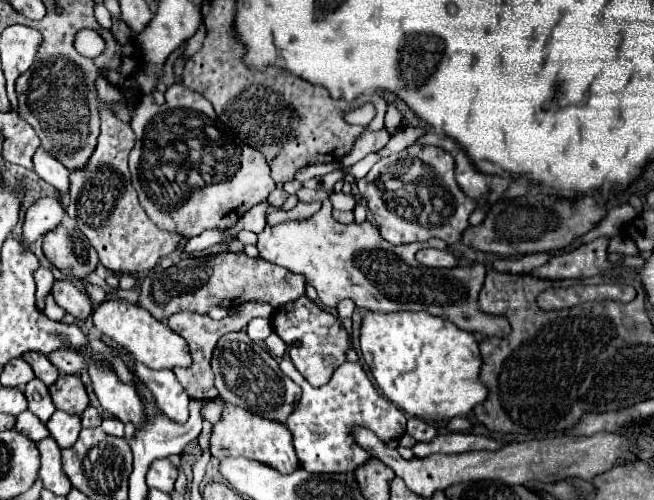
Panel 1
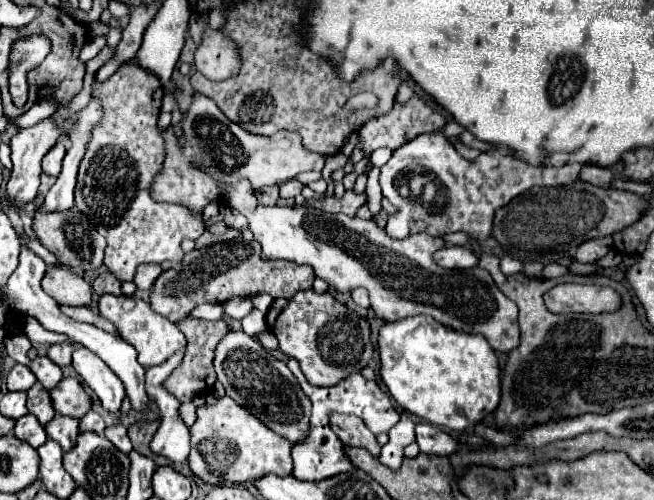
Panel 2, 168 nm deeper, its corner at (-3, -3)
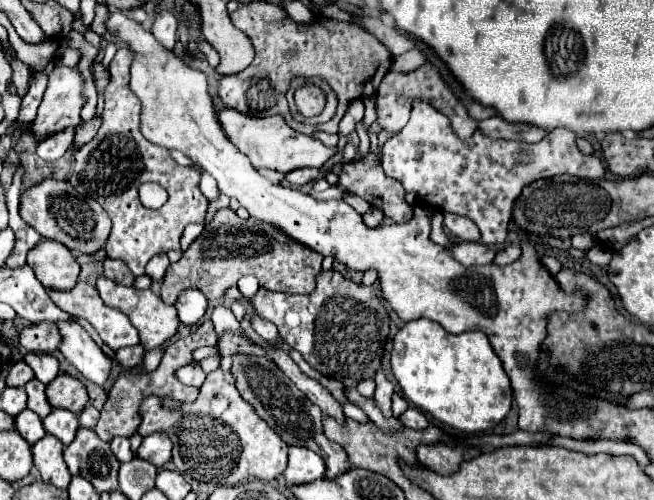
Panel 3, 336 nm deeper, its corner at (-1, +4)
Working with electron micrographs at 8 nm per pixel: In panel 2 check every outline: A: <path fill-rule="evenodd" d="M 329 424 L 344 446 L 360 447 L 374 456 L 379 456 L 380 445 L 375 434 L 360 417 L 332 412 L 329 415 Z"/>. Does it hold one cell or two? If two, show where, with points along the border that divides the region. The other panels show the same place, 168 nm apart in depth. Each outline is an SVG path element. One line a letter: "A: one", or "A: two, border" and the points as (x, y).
A: one

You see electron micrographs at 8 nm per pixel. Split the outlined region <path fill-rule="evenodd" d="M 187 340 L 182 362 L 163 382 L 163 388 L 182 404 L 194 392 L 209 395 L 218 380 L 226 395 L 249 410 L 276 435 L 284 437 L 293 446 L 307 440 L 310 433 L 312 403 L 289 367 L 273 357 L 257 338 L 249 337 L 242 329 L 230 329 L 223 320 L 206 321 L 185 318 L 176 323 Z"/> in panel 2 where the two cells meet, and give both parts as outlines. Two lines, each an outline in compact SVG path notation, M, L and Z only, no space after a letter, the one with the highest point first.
M189 316L183 322L176 323L176 325L187 340L186 353L182 362L163 382L163 388L182 404L189 401L194 392L209 395L214 391L213 387L215 387L215 382L218 380L214 368L215 349L221 338L230 330L230 327L221 319L206 321L205 319L189 318Z
M242 329L227 331L215 349L214 368L226 395L249 410L268 429L284 437L293 446L307 440L312 403L289 367L265 350L257 338L249 337Z

